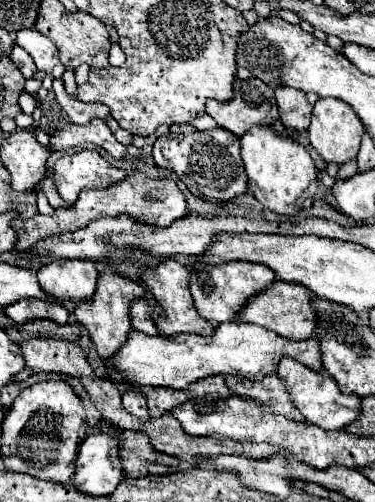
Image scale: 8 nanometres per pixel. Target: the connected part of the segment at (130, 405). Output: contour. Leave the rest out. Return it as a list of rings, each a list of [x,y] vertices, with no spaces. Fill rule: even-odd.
[[[125,391],[123,393],[123,407],[139,417],[141,421],[147,421],[149,419],[149,413],[147,413],[147,401],[145,401],[145,395],[141,391]]]

